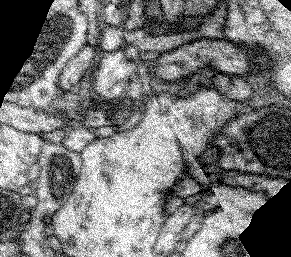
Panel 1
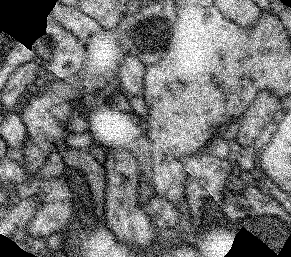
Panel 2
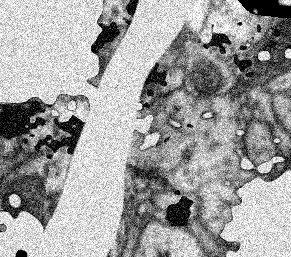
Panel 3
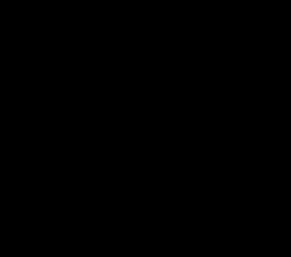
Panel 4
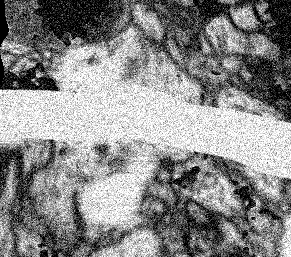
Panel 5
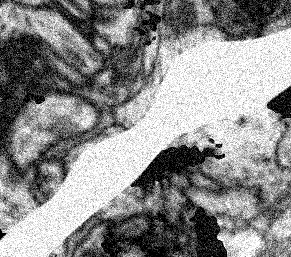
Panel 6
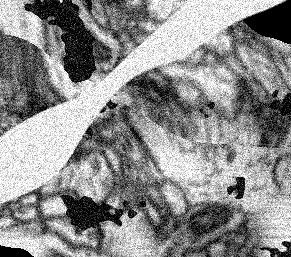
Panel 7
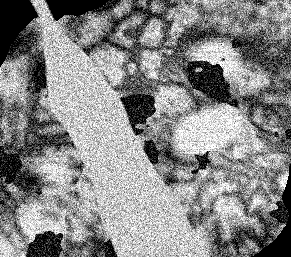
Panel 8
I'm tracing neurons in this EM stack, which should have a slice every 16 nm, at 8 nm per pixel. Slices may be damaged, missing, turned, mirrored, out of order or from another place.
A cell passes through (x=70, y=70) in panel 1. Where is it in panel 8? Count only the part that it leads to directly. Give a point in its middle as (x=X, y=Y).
(x=124, y=35)

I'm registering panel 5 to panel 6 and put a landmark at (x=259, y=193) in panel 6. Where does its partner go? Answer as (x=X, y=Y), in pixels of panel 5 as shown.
(x=73, y=209)

